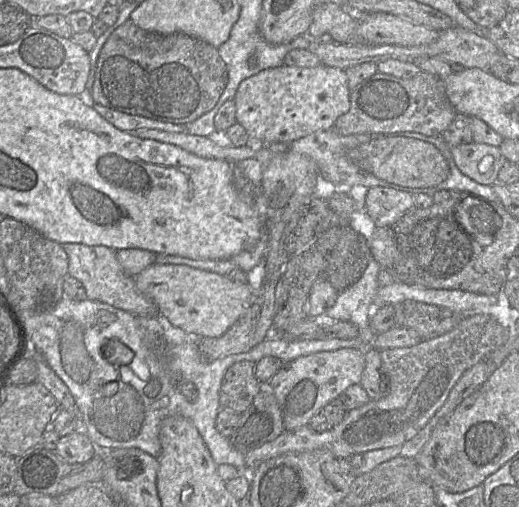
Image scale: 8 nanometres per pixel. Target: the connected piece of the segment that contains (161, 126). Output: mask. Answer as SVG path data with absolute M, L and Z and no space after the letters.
M95 104L93 108L105 120L121 131L133 132L139 129L156 129L166 132L186 132L187 124L153 120L148 117L113 110L99 104Z

